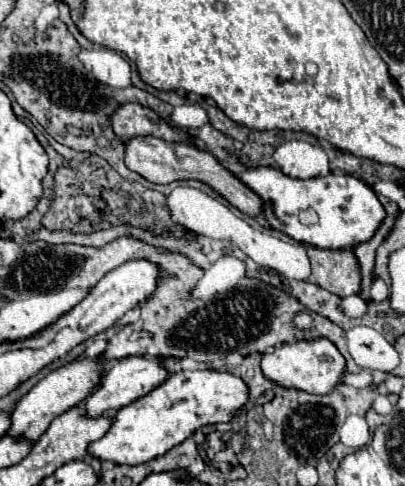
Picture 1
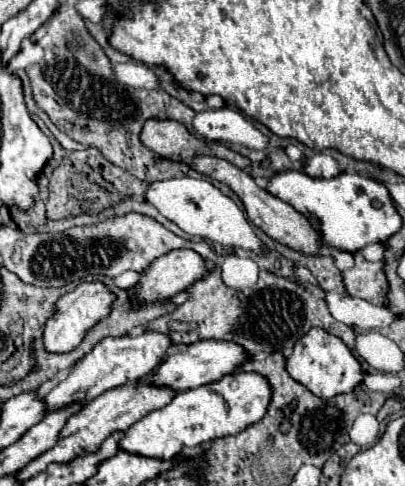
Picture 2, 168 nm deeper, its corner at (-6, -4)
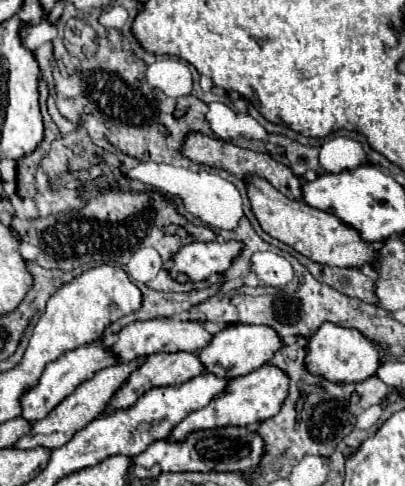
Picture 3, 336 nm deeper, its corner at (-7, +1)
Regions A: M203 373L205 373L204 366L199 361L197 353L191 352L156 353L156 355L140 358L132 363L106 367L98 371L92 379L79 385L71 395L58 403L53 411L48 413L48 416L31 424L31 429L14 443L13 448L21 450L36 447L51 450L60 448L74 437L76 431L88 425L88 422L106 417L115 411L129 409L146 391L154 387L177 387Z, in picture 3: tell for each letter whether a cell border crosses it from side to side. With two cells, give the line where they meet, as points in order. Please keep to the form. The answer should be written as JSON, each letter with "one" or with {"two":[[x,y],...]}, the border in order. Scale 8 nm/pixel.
{"A":{"two":[[145,358],[115,389],[104,408],[97,415],[97,418]]}}

